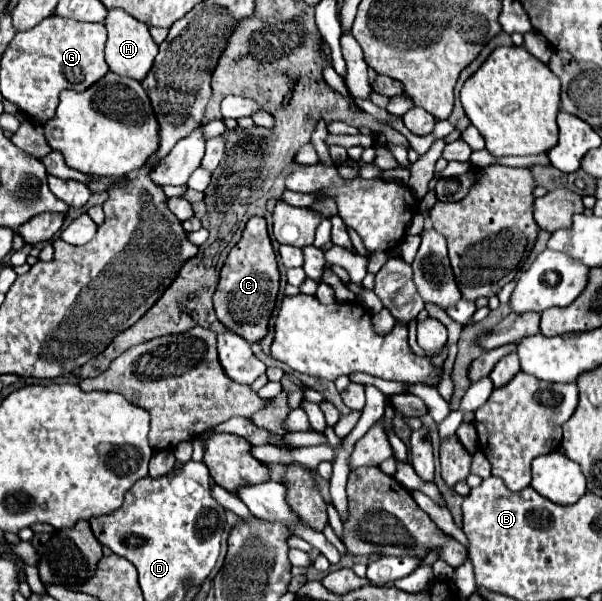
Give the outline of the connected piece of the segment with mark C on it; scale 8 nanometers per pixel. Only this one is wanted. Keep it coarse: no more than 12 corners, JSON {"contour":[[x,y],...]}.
{"contour":[[251,217],[213,297],[249,343],[267,333],[279,269],[265,217]]}

